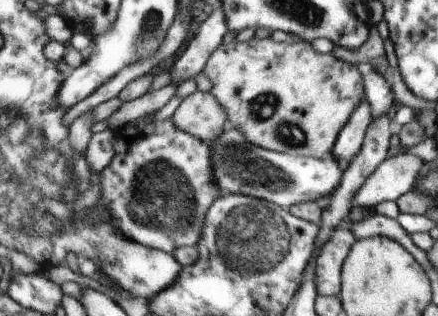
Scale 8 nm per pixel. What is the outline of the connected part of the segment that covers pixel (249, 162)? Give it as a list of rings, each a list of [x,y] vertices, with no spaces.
[[[228,126],[225,133],[210,145],[215,151],[215,180],[223,193],[254,196],[278,204],[278,207],[284,209],[302,202],[314,202],[318,197],[326,197],[334,188],[340,186],[343,179],[344,171],[340,170],[332,152],[322,158],[315,158],[265,150],[254,145],[239,129],[232,126]]]

